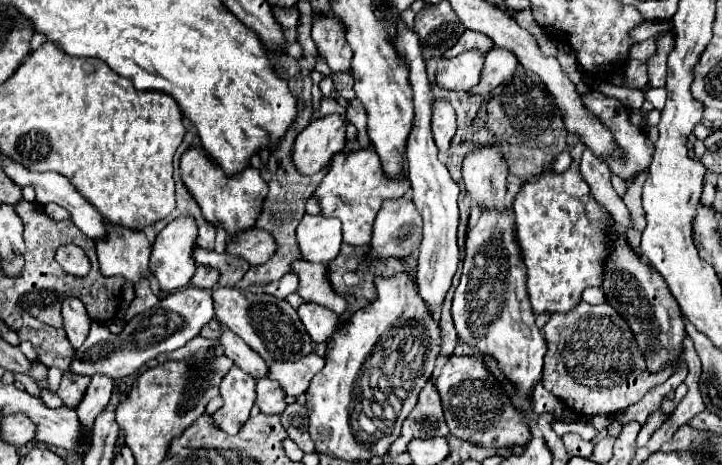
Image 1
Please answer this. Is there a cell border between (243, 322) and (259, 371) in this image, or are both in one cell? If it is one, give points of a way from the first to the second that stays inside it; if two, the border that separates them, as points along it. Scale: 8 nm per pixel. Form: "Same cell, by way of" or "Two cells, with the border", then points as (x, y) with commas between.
Two cells, with the border (218, 322), (229, 327), (233, 333), (236, 333), (243, 339), (270, 366)

